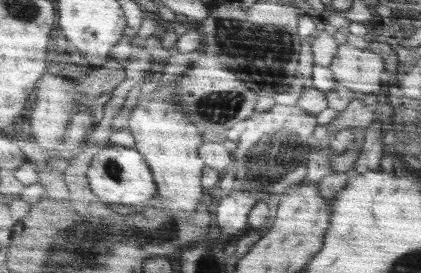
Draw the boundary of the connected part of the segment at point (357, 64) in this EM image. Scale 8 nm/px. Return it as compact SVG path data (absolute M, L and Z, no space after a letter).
M349 43L340 45L339 53L332 63L336 81L347 85L360 95L381 93L386 65L383 56L371 49L360 49Z

